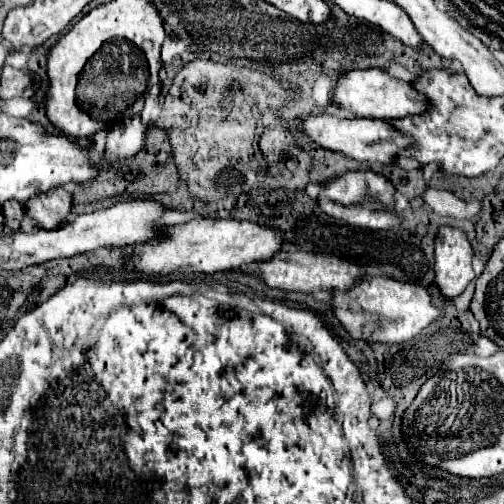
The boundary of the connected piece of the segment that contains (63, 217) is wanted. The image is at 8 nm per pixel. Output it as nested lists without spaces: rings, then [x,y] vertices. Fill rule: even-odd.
[[[54,188],[54,192],[44,192],[42,196],[34,196],[34,200],[26,202],[26,214],[36,218],[42,228],[54,230],[60,224],[68,222],[68,214],[72,210],[72,194]]]

